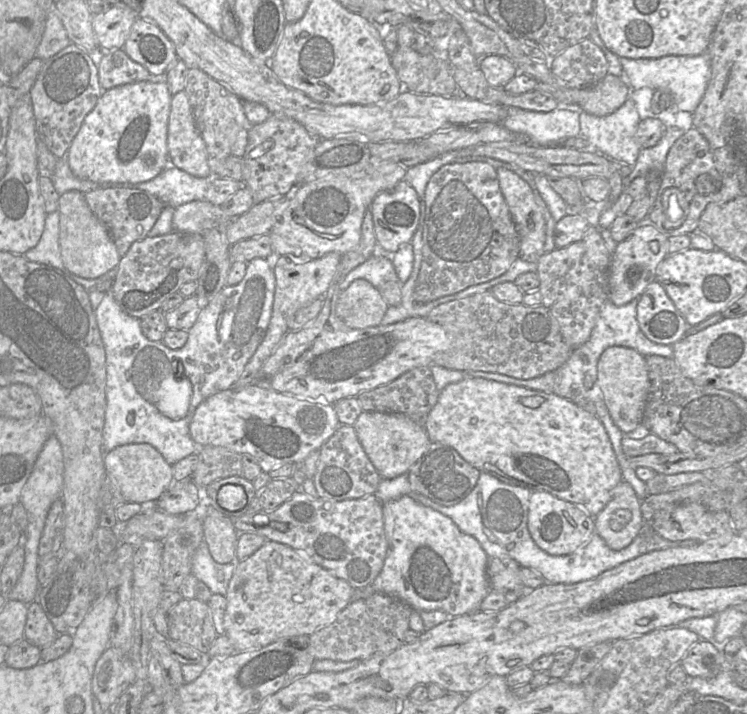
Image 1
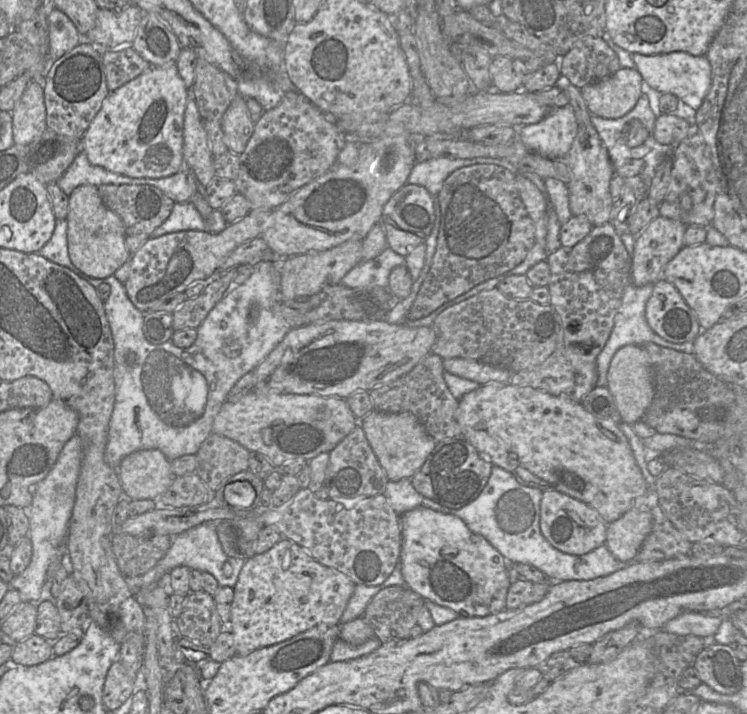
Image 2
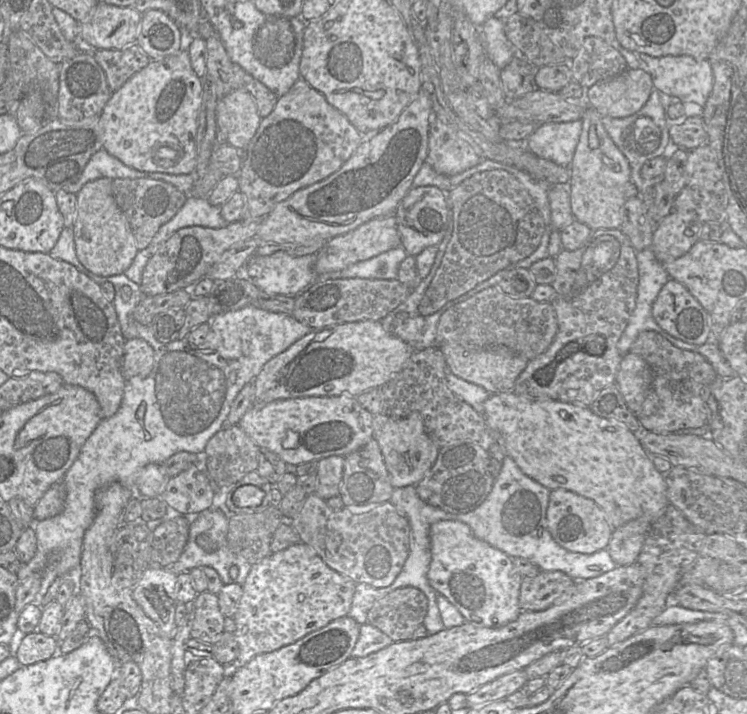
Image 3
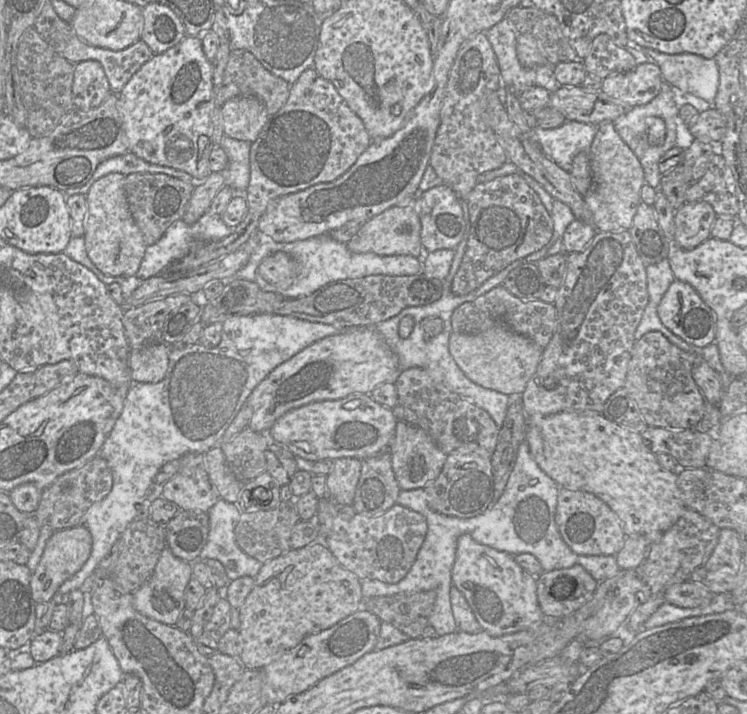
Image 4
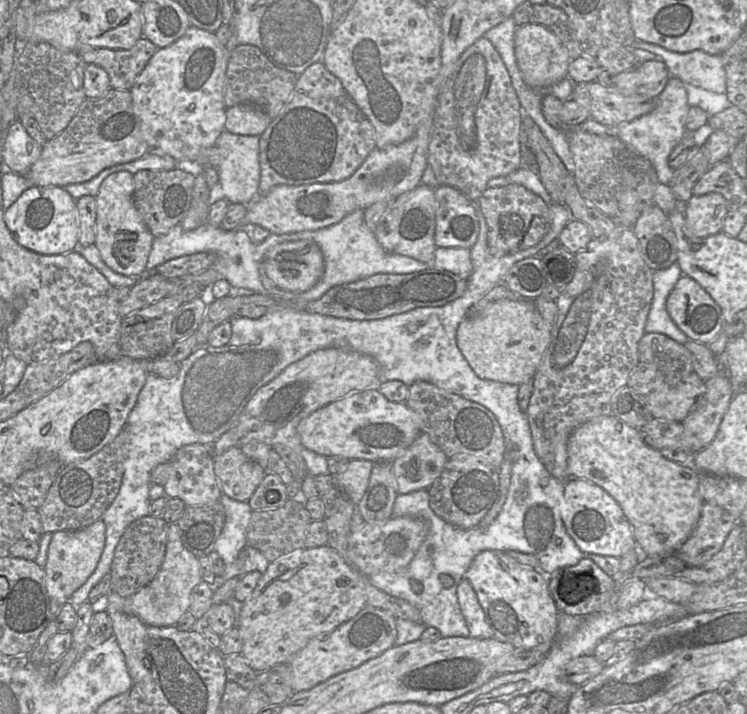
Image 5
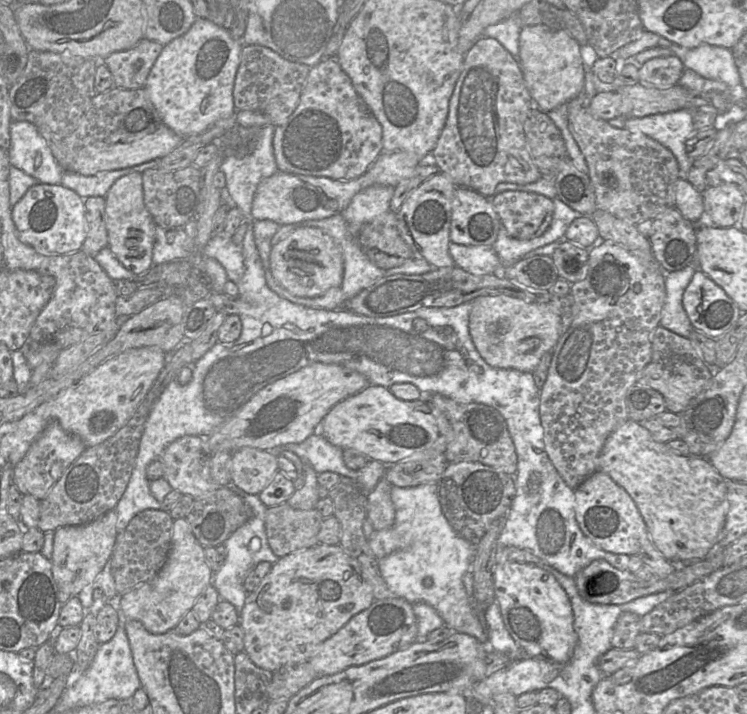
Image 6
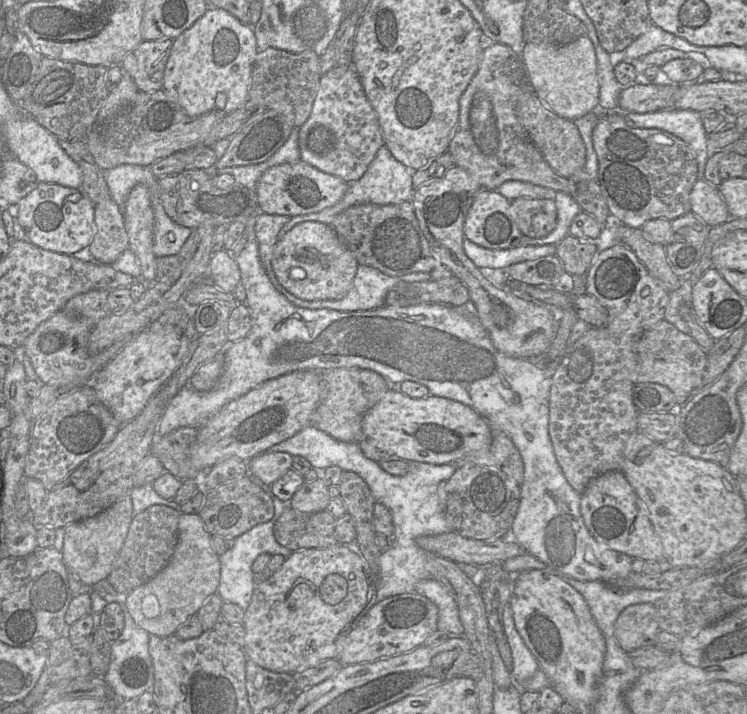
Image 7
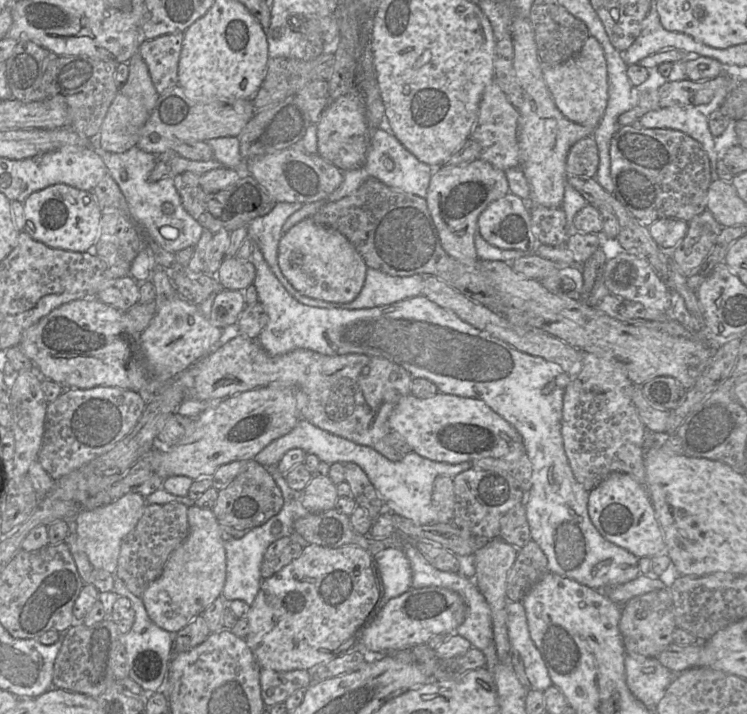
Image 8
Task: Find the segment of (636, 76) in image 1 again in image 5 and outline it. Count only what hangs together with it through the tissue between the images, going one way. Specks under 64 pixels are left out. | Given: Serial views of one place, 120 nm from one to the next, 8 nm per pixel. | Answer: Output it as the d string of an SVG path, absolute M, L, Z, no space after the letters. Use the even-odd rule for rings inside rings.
M636 41L631 47L645 50L657 55L666 65L671 77L715 92L726 92L726 73L721 55L710 55L701 50L688 53L677 53L666 50L658 45Z

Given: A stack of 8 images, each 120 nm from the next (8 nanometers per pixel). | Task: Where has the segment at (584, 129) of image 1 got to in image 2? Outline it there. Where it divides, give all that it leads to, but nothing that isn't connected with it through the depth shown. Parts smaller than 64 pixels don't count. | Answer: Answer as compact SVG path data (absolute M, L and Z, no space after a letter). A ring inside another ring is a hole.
M642 94L635 106L620 118L606 119L597 115L591 116L591 122L607 148L615 170L631 159L643 159L656 146L657 142L653 138L656 118L645 94Z

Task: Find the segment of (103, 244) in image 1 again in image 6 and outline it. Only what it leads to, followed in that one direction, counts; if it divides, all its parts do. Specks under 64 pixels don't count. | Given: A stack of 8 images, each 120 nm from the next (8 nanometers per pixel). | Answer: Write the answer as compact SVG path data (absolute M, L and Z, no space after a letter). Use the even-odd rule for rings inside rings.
M133 172L118 178L105 196L107 247L117 260L135 275L145 274L154 265L152 251L156 225L144 204L141 174Z

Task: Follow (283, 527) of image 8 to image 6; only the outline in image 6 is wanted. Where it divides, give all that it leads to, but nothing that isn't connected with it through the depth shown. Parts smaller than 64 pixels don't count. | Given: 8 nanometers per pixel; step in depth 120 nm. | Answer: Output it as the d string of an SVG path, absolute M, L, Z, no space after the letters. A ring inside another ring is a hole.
M233 487L233 491L249 505L252 510L252 516L223 543L226 547L227 556L219 570L214 573L212 584L218 591L220 599L228 601L236 608L239 613L240 621L240 613L248 595L248 592L244 588L244 573L249 567L255 567L262 561L274 564L278 561L279 557L272 552L267 540L265 530L265 515L267 507L260 501L258 495L245 493L235 487ZM253 538L258 538L260 541L260 548L257 551L249 550L249 543Z

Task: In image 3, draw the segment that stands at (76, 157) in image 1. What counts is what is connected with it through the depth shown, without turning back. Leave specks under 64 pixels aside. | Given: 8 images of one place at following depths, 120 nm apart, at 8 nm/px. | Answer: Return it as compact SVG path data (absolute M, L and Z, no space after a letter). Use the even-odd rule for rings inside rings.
M186 49L173 55L151 60L118 90L112 92L99 115L103 149L125 165L143 172L162 172L174 175L193 173L197 164L198 115L202 106L204 83L191 67Z

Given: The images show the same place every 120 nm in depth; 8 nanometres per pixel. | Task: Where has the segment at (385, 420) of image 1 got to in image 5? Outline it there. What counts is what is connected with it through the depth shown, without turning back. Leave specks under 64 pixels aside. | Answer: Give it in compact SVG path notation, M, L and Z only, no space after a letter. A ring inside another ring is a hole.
M421 433L408 449L391 462L397 493L408 494L428 489L440 476L447 460L446 455L431 441L429 436Z

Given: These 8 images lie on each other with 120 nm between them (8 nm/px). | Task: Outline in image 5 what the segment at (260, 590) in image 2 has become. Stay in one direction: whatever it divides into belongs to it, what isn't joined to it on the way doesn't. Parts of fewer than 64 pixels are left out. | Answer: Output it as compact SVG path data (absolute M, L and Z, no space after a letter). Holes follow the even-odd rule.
M328 545L296 549L270 562L250 596L242 602L238 621L238 630L242 640L241 655L256 672L263 672L278 664L289 663L312 639L332 632L339 625L356 616L365 606L367 606L366 596L360 573L351 564L347 564L334 549Z

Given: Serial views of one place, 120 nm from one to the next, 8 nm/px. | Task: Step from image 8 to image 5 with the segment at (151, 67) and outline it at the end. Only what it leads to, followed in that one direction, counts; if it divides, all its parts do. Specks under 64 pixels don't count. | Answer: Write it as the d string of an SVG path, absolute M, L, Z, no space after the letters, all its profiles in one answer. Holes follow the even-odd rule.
M141 37L130 49L81 48L77 53L87 64L102 67L109 75L110 86L113 89L130 91L136 78L145 68L158 48L147 38Z

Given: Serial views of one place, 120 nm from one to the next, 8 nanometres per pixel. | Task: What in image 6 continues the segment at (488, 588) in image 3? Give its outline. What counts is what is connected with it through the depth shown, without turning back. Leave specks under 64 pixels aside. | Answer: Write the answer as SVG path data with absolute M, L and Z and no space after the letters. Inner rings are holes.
M514 561L497 563L493 579L495 601L499 605L504 625L522 648L524 657L567 662L573 655L578 635L574 630L571 602L557 579L533 564Z

